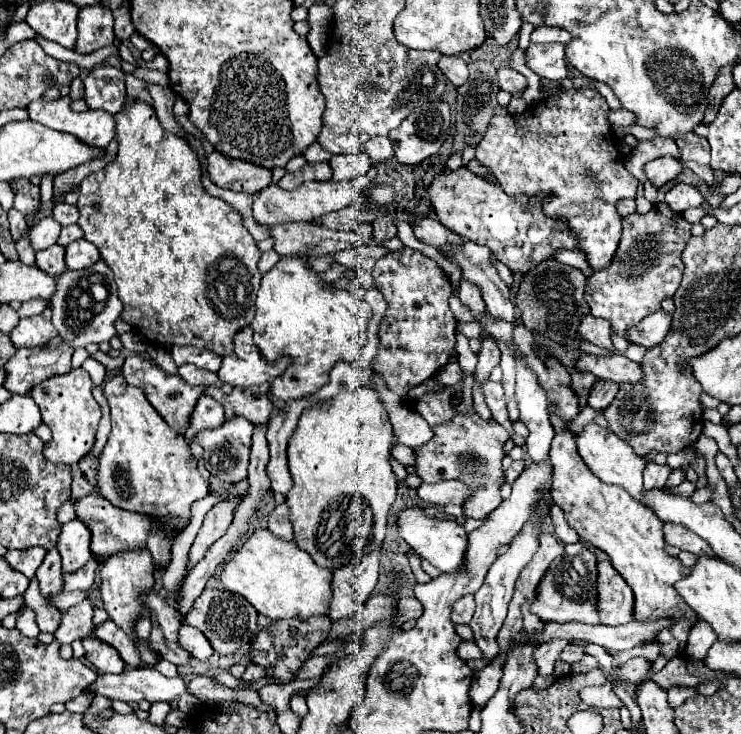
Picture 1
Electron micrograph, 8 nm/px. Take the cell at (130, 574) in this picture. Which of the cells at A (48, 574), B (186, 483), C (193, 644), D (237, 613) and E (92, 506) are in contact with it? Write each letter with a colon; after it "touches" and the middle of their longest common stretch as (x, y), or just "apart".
A: apart
B: touches (151, 557)
C: apart
D: apart
E: touches (122, 551)

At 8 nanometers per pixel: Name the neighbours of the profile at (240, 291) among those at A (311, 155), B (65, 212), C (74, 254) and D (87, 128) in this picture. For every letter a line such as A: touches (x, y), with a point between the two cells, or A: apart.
A: apart
B: touches (78, 213)
C: touches (93, 245)
D: touches (115, 125)

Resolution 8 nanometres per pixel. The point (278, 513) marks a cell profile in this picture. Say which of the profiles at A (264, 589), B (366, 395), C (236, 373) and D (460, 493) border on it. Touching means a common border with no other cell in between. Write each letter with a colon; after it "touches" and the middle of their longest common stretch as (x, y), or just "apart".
A: touches (277, 535)
B: touches (289, 520)
C: apart
D: apart

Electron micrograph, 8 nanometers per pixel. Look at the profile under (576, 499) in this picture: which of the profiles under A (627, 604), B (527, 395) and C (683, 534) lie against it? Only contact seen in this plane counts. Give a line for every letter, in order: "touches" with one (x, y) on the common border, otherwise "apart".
A: touches (626, 584)
B: touches (553, 436)
C: touches (663, 534)

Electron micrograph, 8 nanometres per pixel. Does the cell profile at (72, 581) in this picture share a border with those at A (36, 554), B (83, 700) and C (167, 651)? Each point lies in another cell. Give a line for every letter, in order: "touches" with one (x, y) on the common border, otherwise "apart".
A: apart
B: apart
C: apart

